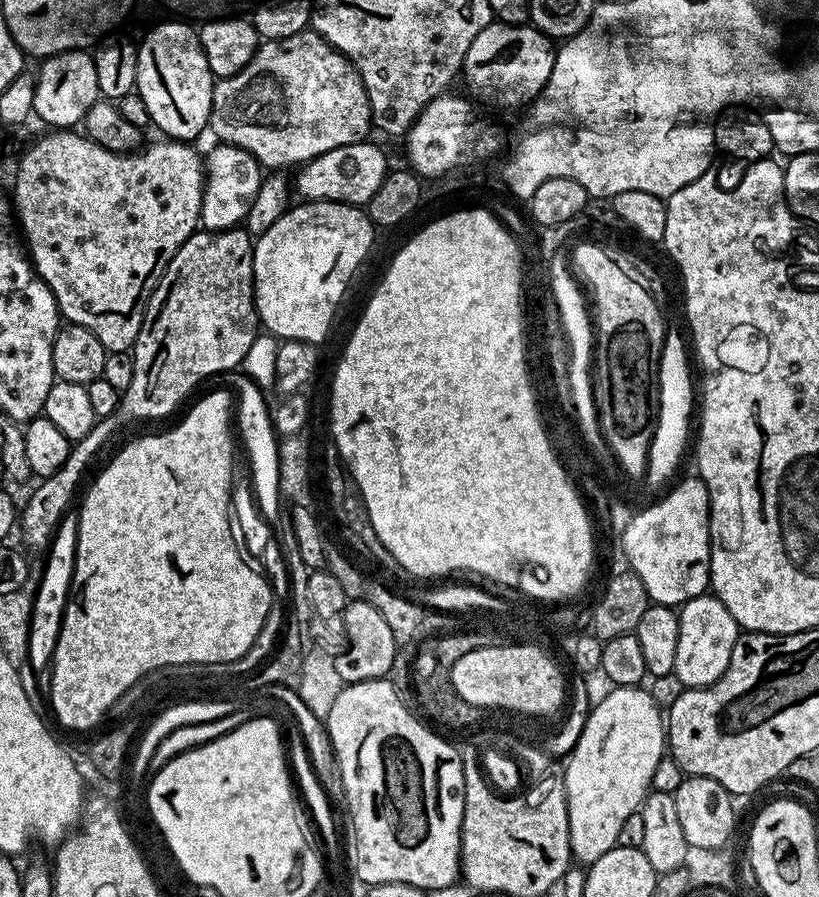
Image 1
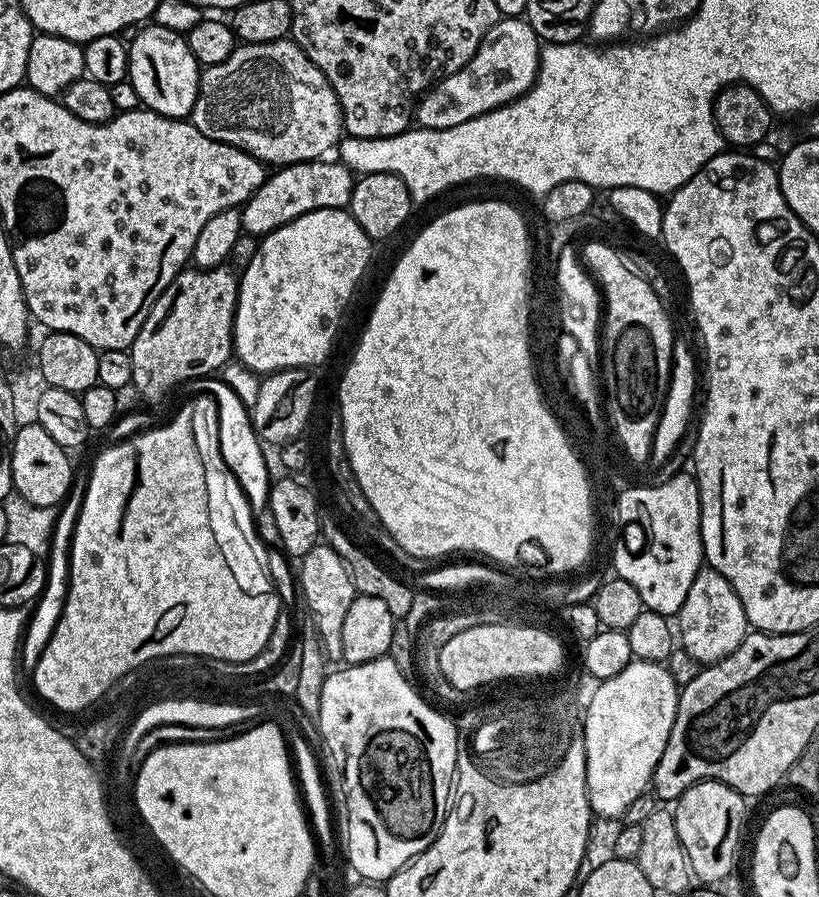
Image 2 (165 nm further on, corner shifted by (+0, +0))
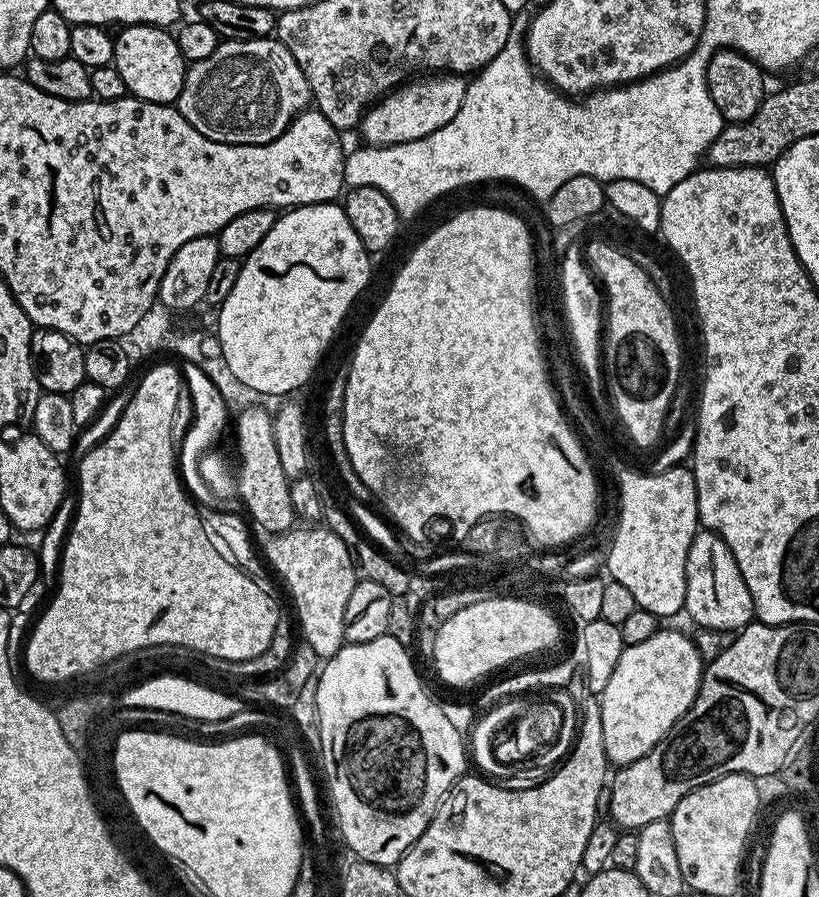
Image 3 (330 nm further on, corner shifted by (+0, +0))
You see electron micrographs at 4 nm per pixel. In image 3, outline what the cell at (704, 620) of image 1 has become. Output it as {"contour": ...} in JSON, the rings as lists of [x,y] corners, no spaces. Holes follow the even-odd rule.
{"contour":[[[701,529],[691,540],[686,558],[686,578],[683,609],[694,623],[702,628],[729,634],[753,623],[755,619],[753,598],[750,597],[741,571],[738,570],[737,560],[716,532]]]}

